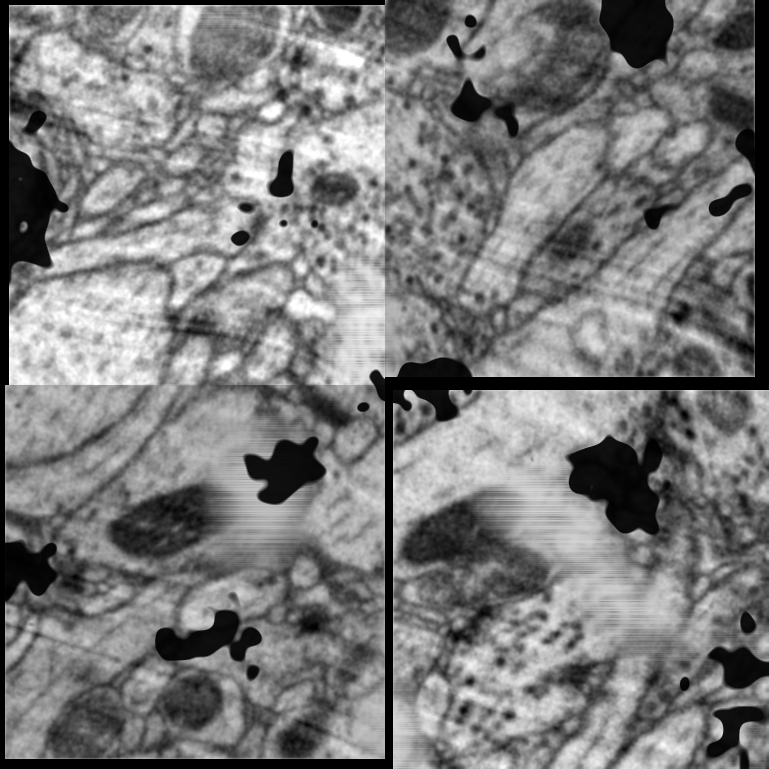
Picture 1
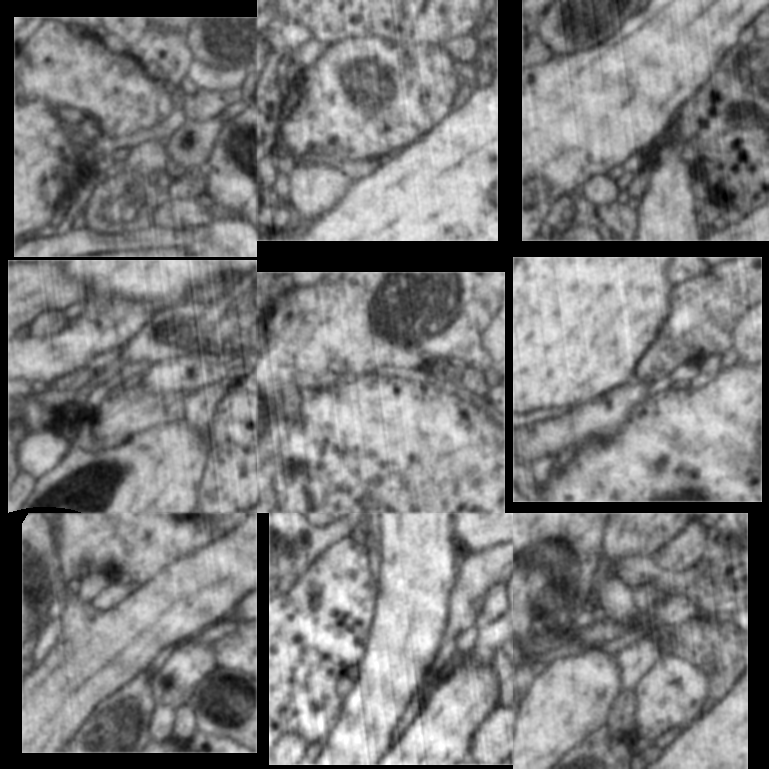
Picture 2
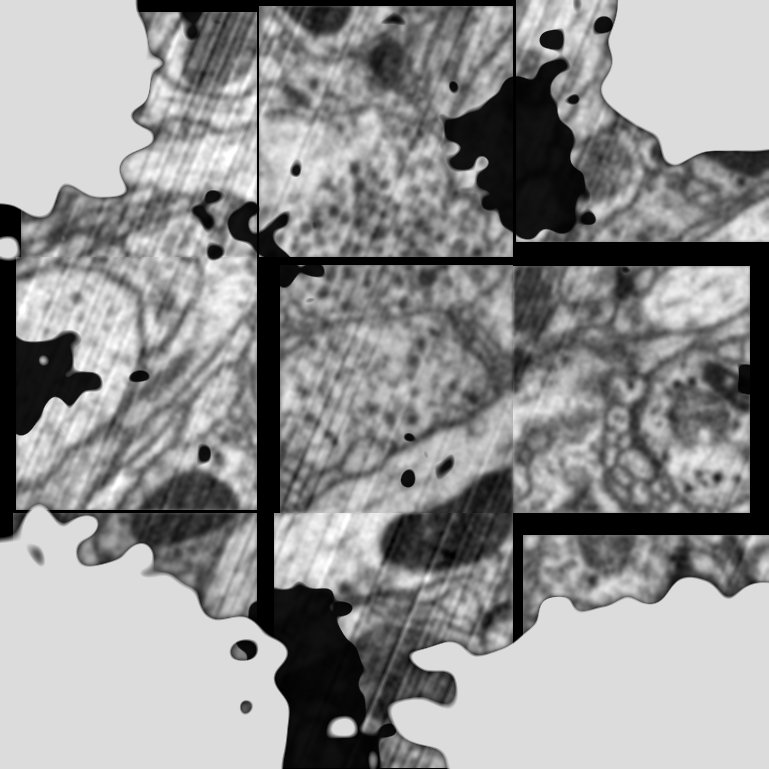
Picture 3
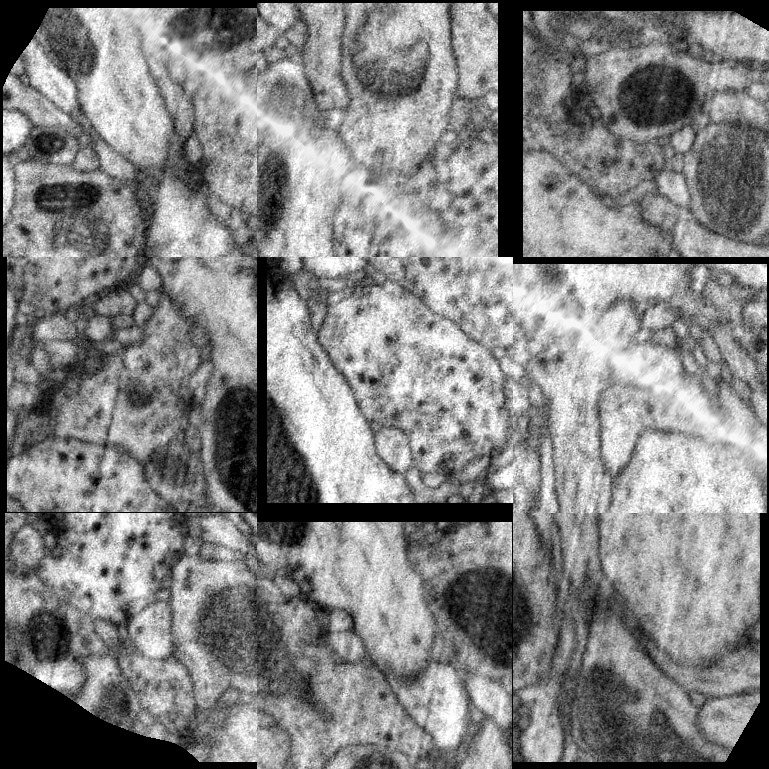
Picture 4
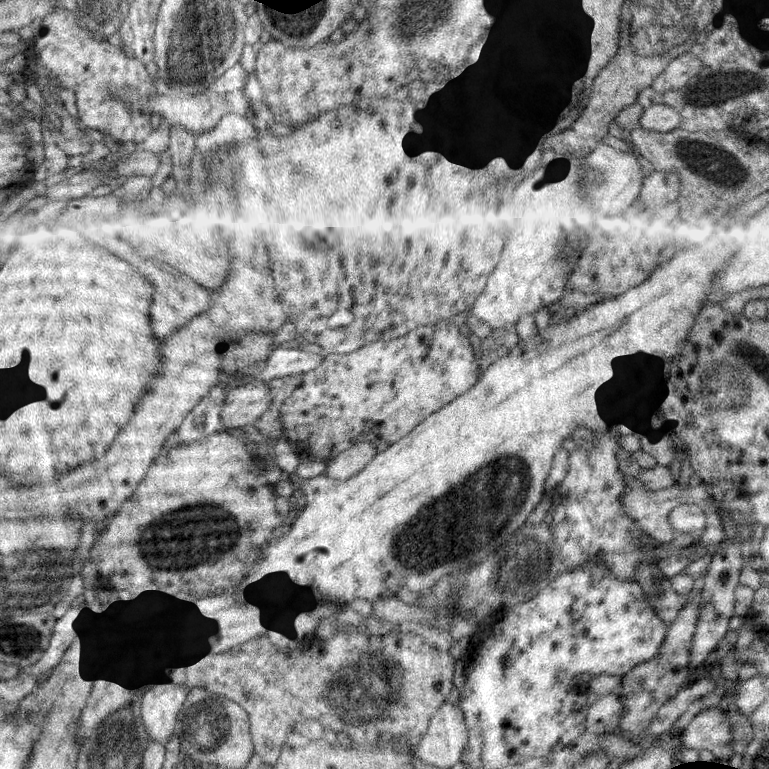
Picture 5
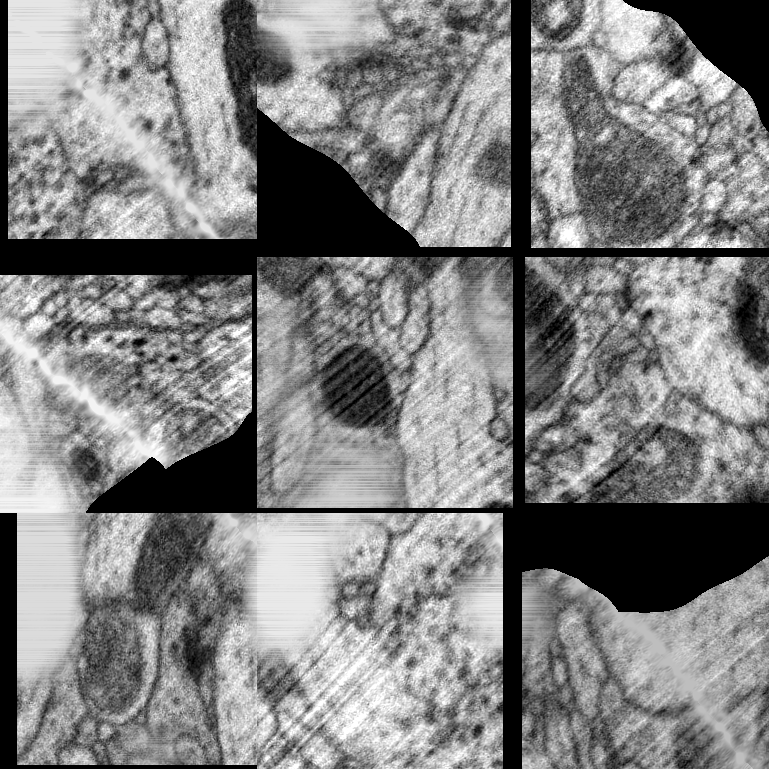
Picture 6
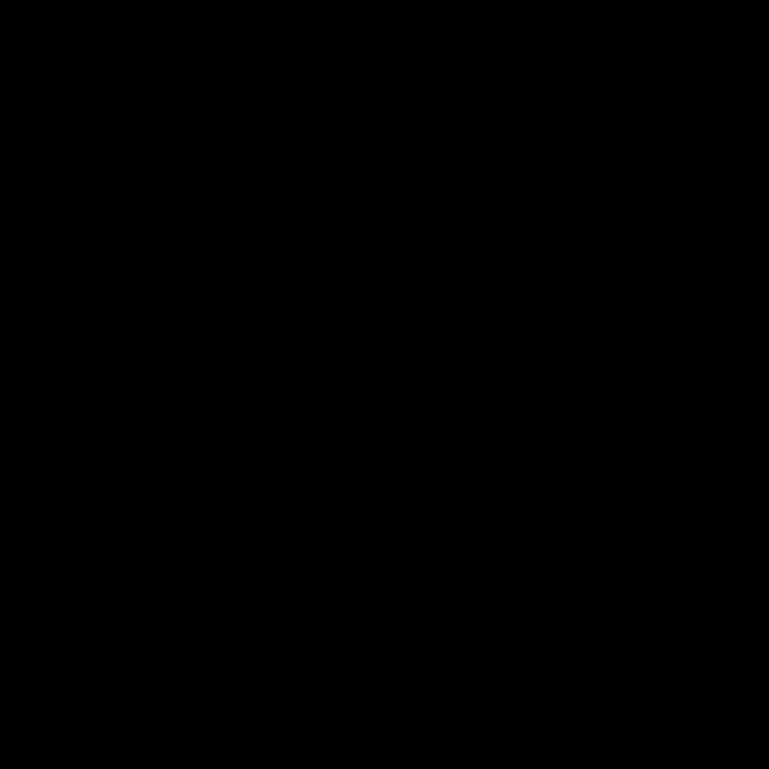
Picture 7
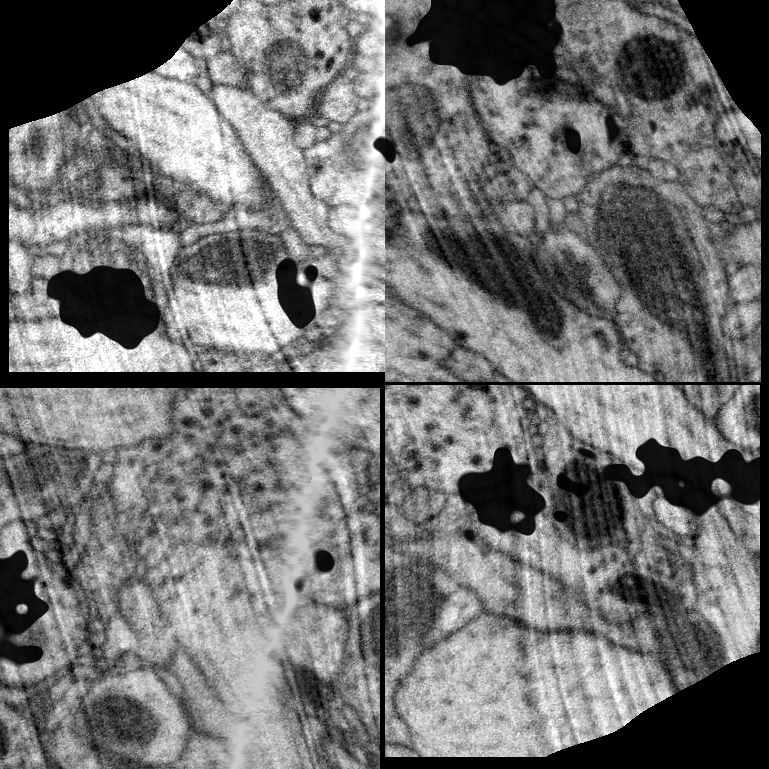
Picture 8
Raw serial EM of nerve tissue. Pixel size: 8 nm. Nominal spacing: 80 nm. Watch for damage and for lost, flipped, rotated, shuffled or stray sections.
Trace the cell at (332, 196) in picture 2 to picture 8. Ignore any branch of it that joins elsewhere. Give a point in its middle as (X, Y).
(469, 365)

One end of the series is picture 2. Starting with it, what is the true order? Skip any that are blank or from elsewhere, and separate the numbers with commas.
2, 1, 5, 4, 3, 6, 8

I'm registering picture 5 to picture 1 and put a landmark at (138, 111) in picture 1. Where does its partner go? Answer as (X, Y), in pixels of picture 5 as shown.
(128, 101)

